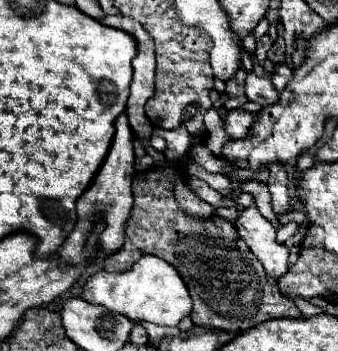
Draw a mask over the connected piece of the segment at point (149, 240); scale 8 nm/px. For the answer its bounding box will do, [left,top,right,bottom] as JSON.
[105,169,301,333]

